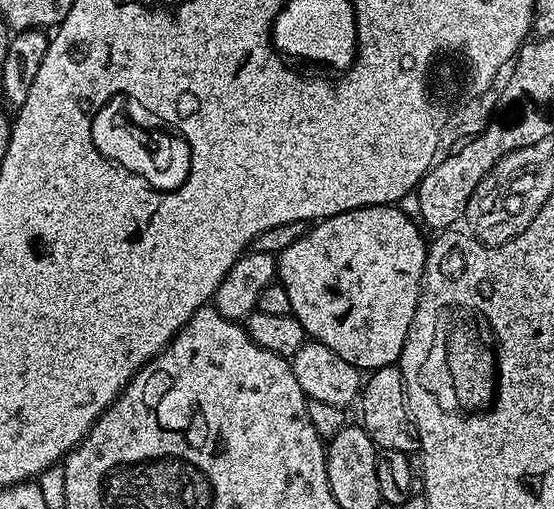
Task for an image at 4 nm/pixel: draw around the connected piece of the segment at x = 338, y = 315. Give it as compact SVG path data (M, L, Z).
M396 204L391 206L363 206L357 210L343 210L341 214L321 218L315 224L309 225L305 229L304 235L298 240L294 240L294 244L290 244L276 258L279 285L286 288L286 292L290 296L291 315L301 322L305 335L311 341L321 342L326 348L332 349L342 360L348 361L350 365L361 372L371 372L383 366L399 363L400 353L406 344L406 336L410 332L410 324L414 320L414 312L418 308L420 286L424 282L424 265L428 259L429 243L426 238L424 242L423 232L425 233L418 225L417 219L402 212Z

